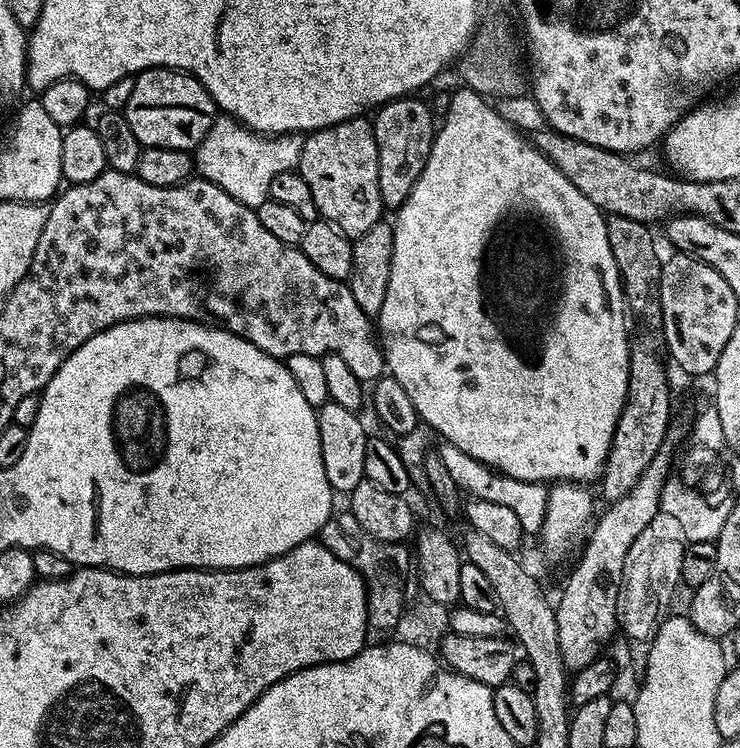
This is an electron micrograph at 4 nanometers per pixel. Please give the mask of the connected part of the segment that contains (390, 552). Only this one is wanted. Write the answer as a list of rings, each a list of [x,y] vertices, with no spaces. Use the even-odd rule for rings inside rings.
[[[344,510],[344,512],[337,511],[324,523],[318,537],[318,543],[326,550],[330,550],[330,554],[342,558],[342,562],[346,562],[346,566],[353,568],[363,578],[364,583],[367,584],[368,640],[376,642],[381,638],[395,637],[399,619],[402,618],[406,605],[410,600],[408,598],[408,571],[413,571],[414,560],[410,555],[409,549],[407,552],[407,547],[404,544],[382,542],[378,538],[366,534],[366,530],[362,530],[362,526],[358,526],[358,518],[354,518],[354,514],[350,510]]]

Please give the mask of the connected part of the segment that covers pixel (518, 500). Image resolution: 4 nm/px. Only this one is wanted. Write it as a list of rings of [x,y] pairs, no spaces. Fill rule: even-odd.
[[[444,442],[438,448],[442,463],[447,466],[449,473],[458,482],[461,493],[467,494],[474,500],[498,502],[498,506],[506,506],[518,514],[518,522],[522,522],[525,534],[539,534],[546,518],[546,502],[548,501],[549,485],[547,483],[526,482],[518,478],[510,478],[504,472],[498,472],[478,458],[466,454],[466,450],[458,450],[458,446]]]

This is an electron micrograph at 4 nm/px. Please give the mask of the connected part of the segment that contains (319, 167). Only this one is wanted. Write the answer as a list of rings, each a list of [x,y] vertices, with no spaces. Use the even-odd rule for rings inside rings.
[[[357,118],[338,122],[329,128],[304,136],[301,162],[298,171],[302,178],[306,178],[306,186],[310,186],[310,194],[314,194],[314,206],[323,219],[338,226],[350,238],[366,234],[370,226],[381,223],[382,214],[386,209],[382,202],[382,194],[378,190],[378,146],[374,138],[372,120]]]

